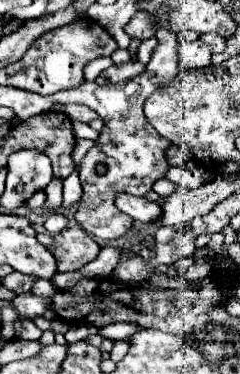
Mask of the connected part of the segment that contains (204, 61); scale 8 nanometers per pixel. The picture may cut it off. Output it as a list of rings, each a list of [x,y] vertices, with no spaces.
[[[202,39],[180,45],[182,69],[204,69],[210,65],[210,57],[212,57],[212,51]]]

